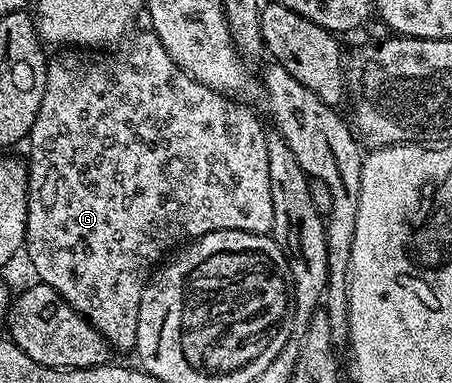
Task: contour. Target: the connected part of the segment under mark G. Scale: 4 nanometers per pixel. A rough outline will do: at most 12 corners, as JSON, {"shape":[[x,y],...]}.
{"shape":[[156,33],[48,58],[24,252],[114,350],[155,266],[273,228],[266,130]]}

